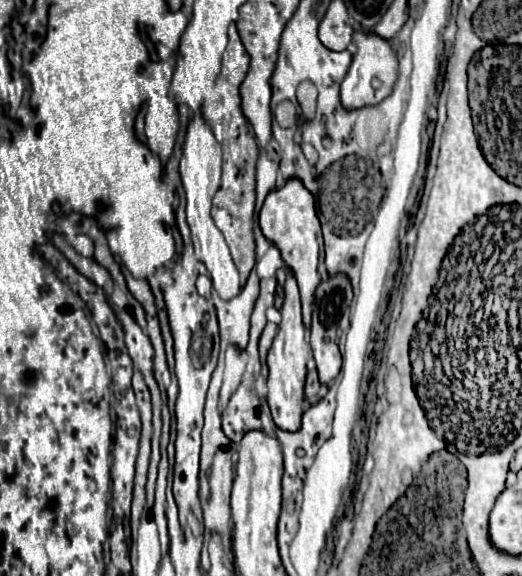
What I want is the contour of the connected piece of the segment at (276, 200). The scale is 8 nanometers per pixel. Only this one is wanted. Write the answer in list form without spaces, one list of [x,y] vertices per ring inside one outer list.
[[[289,180],[281,190],[275,190],[267,196],[261,214],[259,224],[267,240],[271,240],[285,262],[287,270],[293,270],[293,276],[297,278],[299,294],[301,294],[301,310],[303,310],[303,322],[305,328],[311,324],[311,312],[313,312],[313,294],[315,288],[321,282],[321,264],[323,264],[323,236],[321,236],[321,224],[315,210],[315,198],[299,180]]]

